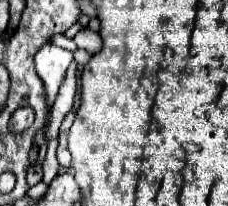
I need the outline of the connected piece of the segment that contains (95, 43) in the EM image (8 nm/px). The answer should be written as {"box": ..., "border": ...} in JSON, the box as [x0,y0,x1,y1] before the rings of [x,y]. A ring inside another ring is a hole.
{"box":[74,29,102,55],"border":[[[90,29],[80,31],[80,33],[74,37],[74,41],[76,41],[78,47],[86,49],[90,55],[94,55],[96,51],[100,51],[100,47],[102,47],[102,39],[100,39],[100,35],[94,33],[94,31],[90,31]]]}

